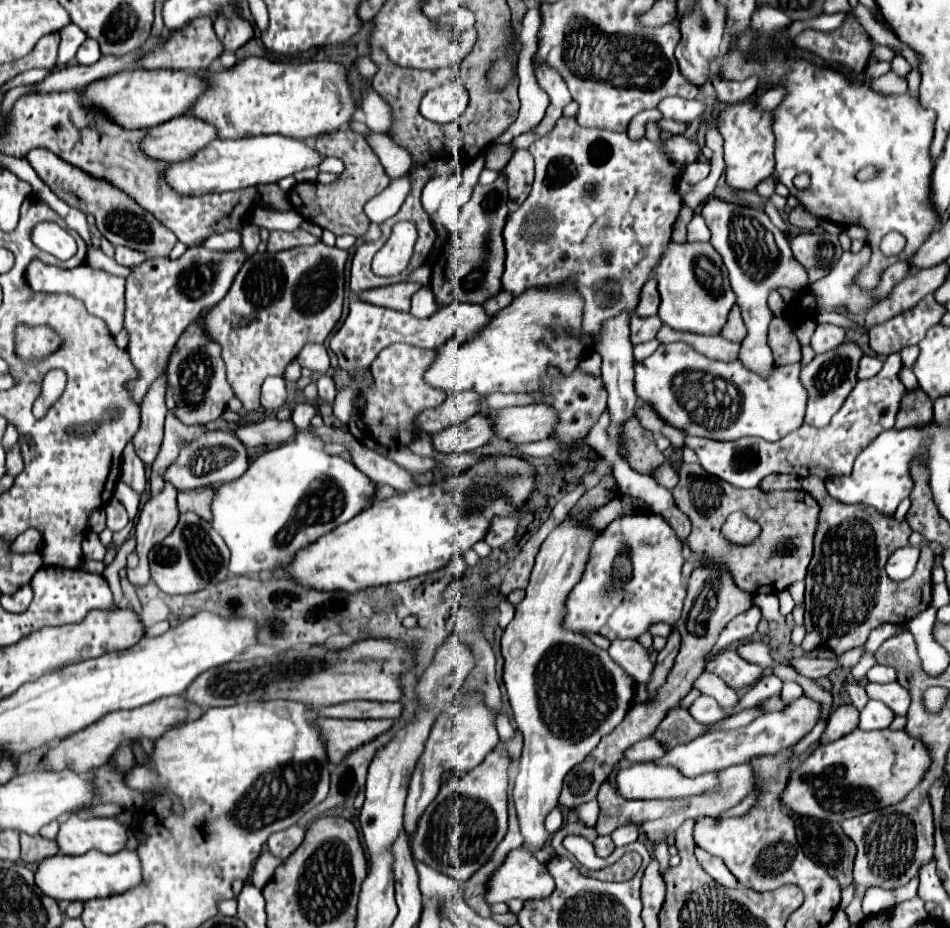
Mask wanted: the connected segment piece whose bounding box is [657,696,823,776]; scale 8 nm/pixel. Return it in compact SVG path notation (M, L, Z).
M801 696L799 700L789 704L787 708L783 708L779 712L763 714L763 716L755 718L751 724L747 724L743 728L709 732L705 736L695 738L689 744L675 746L671 754L665 754L657 762L677 766L685 776L699 776L703 772L723 770L723 768L729 768L729 766L745 764L745 762L751 762L753 758L775 756L781 750L787 750L787 748L795 746L801 738L805 738L815 728L815 724L821 720L821 714L823 714L823 706L819 702L815 702L807 696Z

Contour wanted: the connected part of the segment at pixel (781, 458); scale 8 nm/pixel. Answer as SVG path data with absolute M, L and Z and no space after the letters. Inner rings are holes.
M891 354L883 362L883 370L869 378L859 380L857 386L851 390L849 398L841 406L841 410L831 418L829 426L815 428L809 424L799 426L795 432L787 434L777 442L765 442L763 438L741 438L737 442L717 442L709 438L693 438L687 436L685 444L693 448L701 460L701 466L737 486L737 488L755 488L759 482L769 474L793 474L799 478L817 476L821 480L851 474L853 462L857 454L877 438L877 434L891 430L895 426L897 412L901 408L901 398L905 396L905 386L899 380L901 370L901 356Z

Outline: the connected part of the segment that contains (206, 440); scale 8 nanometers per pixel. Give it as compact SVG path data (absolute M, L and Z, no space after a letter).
M209 430L201 436L201 440L183 446L179 458L165 472L165 480L171 482L177 490L197 490L233 482L241 478L247 468L249 464L245 446L229 430Z

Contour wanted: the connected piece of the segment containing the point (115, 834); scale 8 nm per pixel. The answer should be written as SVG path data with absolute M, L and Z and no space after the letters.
M69 816L57 834L57 844L63 854L85 854L87 850L99 850L115 854L125 848L129 840L129 826L117 818L79 818Z

